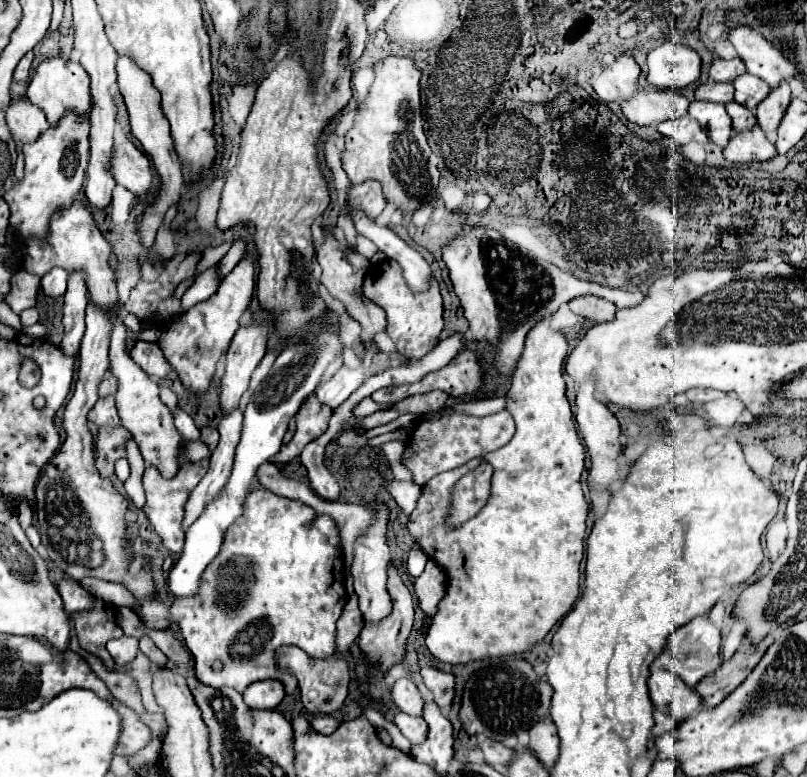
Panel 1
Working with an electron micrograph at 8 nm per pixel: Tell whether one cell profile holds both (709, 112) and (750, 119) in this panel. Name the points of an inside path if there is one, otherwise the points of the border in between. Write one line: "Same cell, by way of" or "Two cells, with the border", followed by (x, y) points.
Two cells, with the border (725, 105), (725, 109), (727, 110), (729, 117), (731, 117), (732, 119), (732, 126), (734, 127), (735, 133)

